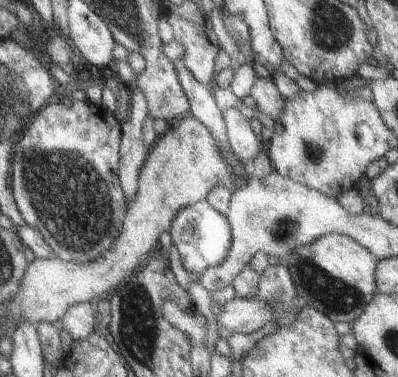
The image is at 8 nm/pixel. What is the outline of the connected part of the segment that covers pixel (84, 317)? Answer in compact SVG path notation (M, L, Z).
M79 302L70 305L59 318L61 330L67 333L73 341L82 340L93 333L96 327L96 313L89 302Z

